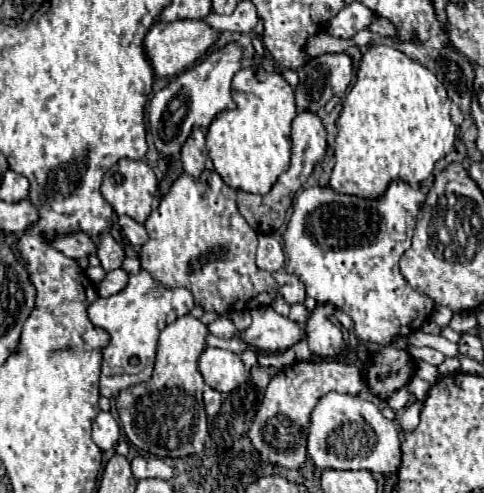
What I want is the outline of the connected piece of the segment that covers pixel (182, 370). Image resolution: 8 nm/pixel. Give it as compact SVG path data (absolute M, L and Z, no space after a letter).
M183 315L167 325L159 335L155 371L151 381L139 383L119 393L117 413L119 421L129 437L129 441L151 455L165 457L185 457L201 453L207 437L207 415L203 407L205 381L199 373L197 361L207 347L205 339L209 335L207 325L203 325L193 315Z

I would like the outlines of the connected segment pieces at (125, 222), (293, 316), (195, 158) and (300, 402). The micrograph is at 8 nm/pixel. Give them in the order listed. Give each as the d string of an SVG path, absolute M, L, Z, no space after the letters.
M127 215L119 217L119 225L121 225L121 231L125 233L125 237L129 239L129 243L135 245L135 247L141 247L149 239L147 231L145 231L145 225L137 223L135 219L131 219Z
M297 304L291 307L288 317L293 321L306 323L310 318L310 313L304 305Z
M193 129L191 137L187 137L187 141L183 143L181 155L179 155L185 173L199 177L201 171L209 165L209 155L207 155L207 147L205 147L205 131L203 129Z
M297 361L291 367L285 367L279 371L267 385L263 403L253 419L253 425L249 429L249 439L259 451L261 459L267 463L277 463L287 469L301 469L303 463L307 461L307 429L309 429L309 419L311 419L311 409L315 409L319 397L337 391L337 393L355 393L359 395L365 389L365 377L363 371L355 365L345 365L339 361L321 361L321 363L311 363L311 361Z

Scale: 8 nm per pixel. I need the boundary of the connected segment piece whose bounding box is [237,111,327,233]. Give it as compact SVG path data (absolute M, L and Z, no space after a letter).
M299 111L297 117L293 119L293 133L291 133L291 141L293 141L293 155L291 155L291 165L289 169L277 179L277 183L271 187L271 191L267 195L251 195L245 191L237 191L237 205L241 215L245 217L245 221L257 231L257 233L275 233L279 231L279 227L283 225L285 217L287 217L287 209L293 205L293 197L297 195L299 189L303 189L303 185L307 183L313 167L325 157L325 149L327 149L327 131L323 127L323 121L317 113L303 113Z

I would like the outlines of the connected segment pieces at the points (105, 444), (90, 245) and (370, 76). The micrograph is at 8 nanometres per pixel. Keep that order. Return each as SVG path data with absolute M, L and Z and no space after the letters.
M101 411L93 423L93 441L101 451L111 449L119 439L119 423L111 413Z
M71 233L71 235L59 235L53 241L53 247L59 249L61 253L65 253L71 259L81 259L81 257L89 257L95 253L97 245L93 243L93 239L85 233Z
M373 45L363 55L357 81L343 101L343 111L337 121L339 135L335 141L335 167L329 177L329 187L337 193L357 195L363 199L379 199L395 179L419 187L419 183L431 175L435 163L453 151L457 125L451 121L449 111L451 99L447 97L443 83L439 83L427 67L393 47Z

